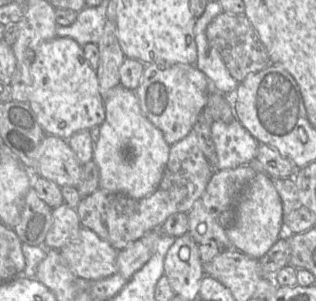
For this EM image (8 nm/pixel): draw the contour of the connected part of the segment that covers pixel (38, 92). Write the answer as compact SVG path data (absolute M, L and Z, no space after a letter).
M55 37L36 50L30 66L28 103L46 135L69 139L81 130L100 126L105 120L104 100L96 70L91 68L83 47L70 37Z

